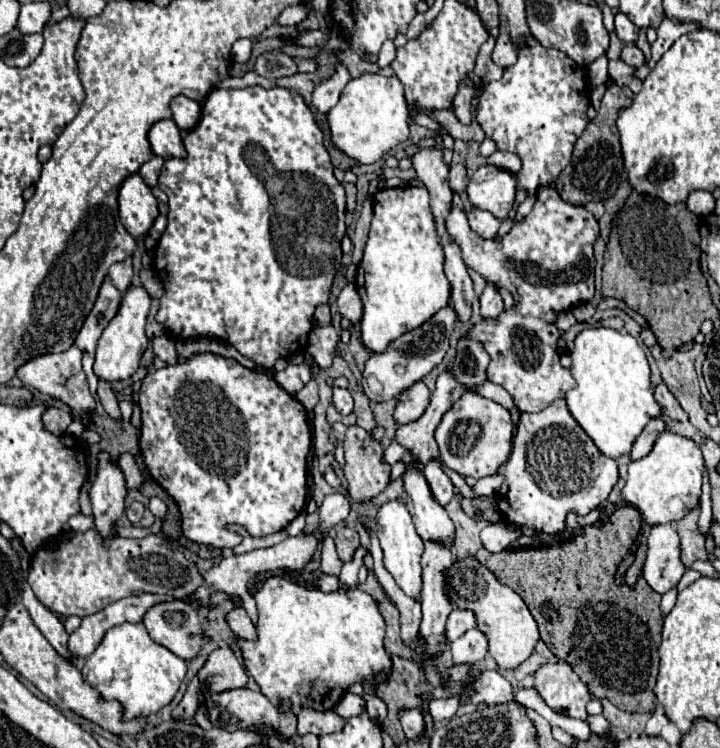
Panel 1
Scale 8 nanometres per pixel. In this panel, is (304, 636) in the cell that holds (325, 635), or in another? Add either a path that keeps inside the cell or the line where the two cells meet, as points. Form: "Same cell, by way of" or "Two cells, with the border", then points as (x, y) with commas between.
Same cell, by way of (327, 639)

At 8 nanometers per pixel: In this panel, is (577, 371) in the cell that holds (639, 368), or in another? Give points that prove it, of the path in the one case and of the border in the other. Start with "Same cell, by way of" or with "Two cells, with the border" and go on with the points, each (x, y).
Same cell, by way of (608, 378)

